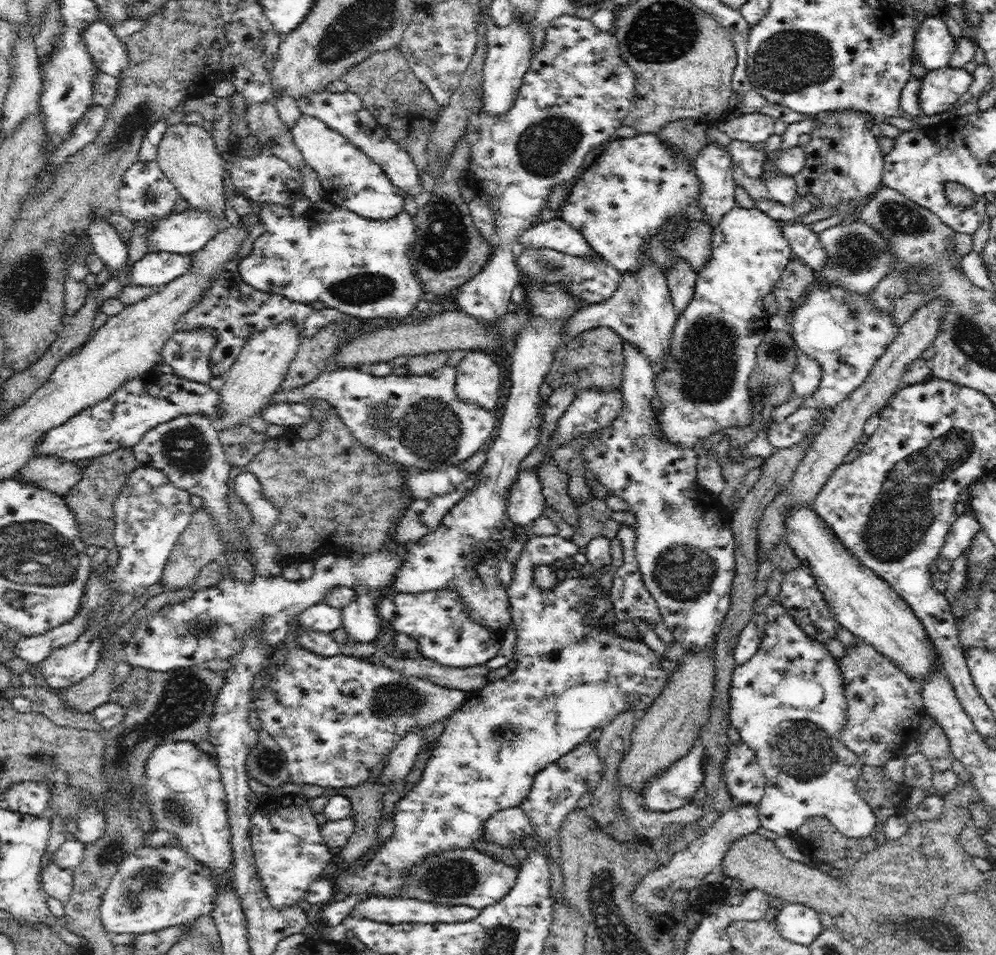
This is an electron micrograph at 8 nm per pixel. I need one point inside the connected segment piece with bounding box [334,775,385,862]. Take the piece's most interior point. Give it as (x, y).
(366, 799)

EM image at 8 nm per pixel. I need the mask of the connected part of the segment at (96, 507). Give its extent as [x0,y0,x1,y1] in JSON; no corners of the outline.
[63,448,139,549]

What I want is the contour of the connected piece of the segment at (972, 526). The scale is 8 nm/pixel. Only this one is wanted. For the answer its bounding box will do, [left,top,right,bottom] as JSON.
[938,511,980,560]

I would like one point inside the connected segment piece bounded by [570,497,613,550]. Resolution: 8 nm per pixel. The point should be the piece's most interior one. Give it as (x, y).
(591, 515)

